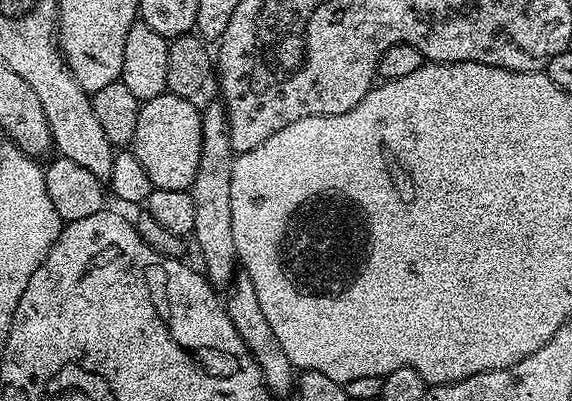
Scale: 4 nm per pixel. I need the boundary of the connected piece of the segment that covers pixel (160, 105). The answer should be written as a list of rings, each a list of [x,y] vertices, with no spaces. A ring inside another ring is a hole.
[[[167,91],[141,104],[130,149],[138,163],[142,163],[146,175],[150,175],[153,189],[191,190],[194,175],[198,175],[198,159],[202,155],[201,110],[198,105],[196,109],[196,104],[195,100]]]

